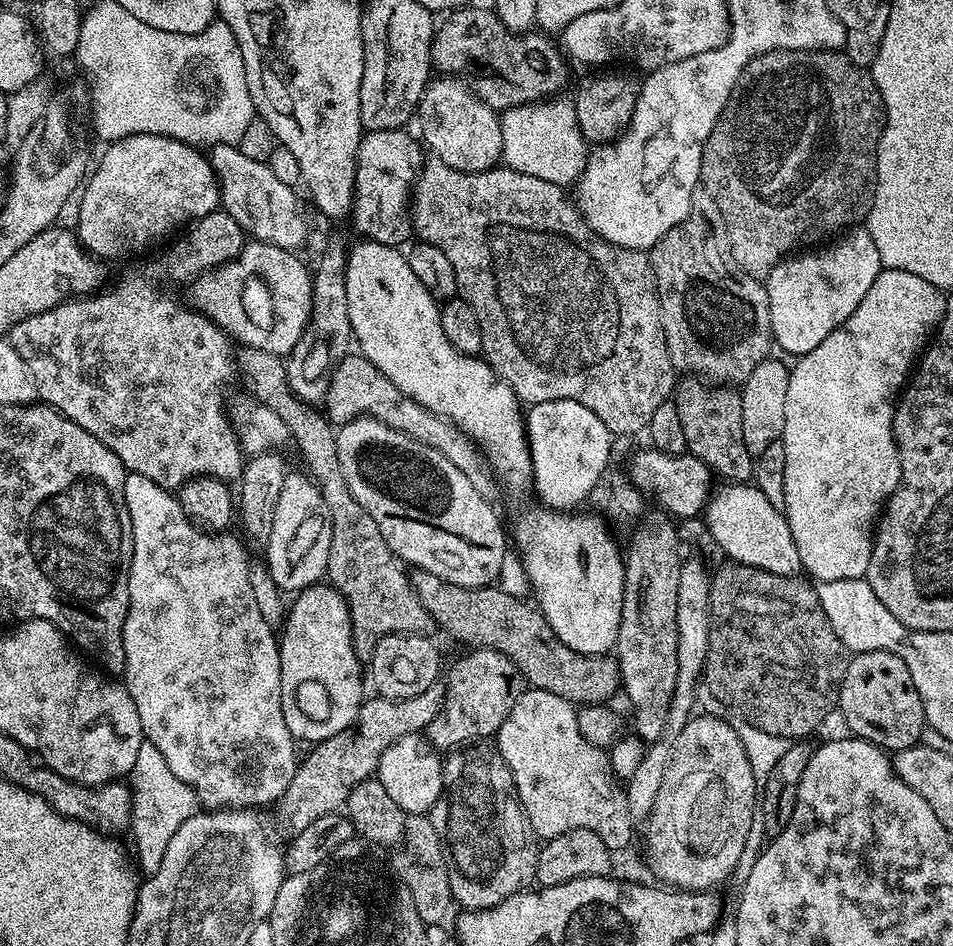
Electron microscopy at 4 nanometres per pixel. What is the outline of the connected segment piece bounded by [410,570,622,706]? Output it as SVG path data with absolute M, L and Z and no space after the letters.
M419 570L413 571L410 579L418 602L426 606L426 610L432 615L432 620L441 633L449 632L454 639L462 640L468 644L466 646L472 648L489 648L498 650L498 654L506 654L506 658L510 658L510 662L518 666L518 670L531 687L546 690L550 694L558 694L558 698L573 706L602 704L611 701L611 696L621 691L620 667L615 655L587 656L578 654L578 650L570 650L570 646L566 646L566 642L562 642L562 638L558 638L558 634L550 630L550 622L546 622L540 609L529 603L527 599L514 598L503 592L499 586L463 588L446 582L434 574Z

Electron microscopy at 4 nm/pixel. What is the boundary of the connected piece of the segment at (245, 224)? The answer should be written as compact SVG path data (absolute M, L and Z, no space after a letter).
M213 144L210 148L212 168L220 183L220 203L223 211L228 212L238 222L251 239L261 240L274 246L282 246L287 252L296 252L308 236L308 224L300 209L296 188L286 186L267 164L246 158L235 144Z

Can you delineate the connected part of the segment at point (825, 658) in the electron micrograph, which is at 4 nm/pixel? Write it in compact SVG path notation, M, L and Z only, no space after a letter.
M724 562L724 565L717 572L711 573L708 589L708 609L710 610L710 638L706 650L702 684L703 687L708 687L709 694L718 703L733 708L734 711L732 712L737 717L748 720L759 730L764 730L767 734L780 735L791 742L797 738L808 738L808 735L816 727L819 729L825 723L827 712L837 707L840 683L844 677L844 671L848 668L849 657L846 655L845 646L838 638L838 634L834 634L834 626L830 626L830 622L826 618L826 610L822 610L822 602L818 602L815 587L800 574L795 576L770 574L766 570L758 570L754 566Z

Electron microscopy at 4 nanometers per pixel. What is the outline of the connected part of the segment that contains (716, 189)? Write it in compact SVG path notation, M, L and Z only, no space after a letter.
M778 50L755 56L744 67L732 91L731 100L722 110L710 138L704 143L700 167L700 184L710 194L710 198L718 202L718 210L722 210L722 222L726 226L732 257L736 259L736 264L743 272L757 278L767 278L776 264L789 254L795 253L797 249L804 250L809 246L819 245L829 239L827 236L831 232L843 233L859 225L856 223L859 220L861 223L867 217L872 205L872 195L876 189L876 148L884 133L884 121L884 103L878 86L865 69L854 66L848 61L843 51Z

